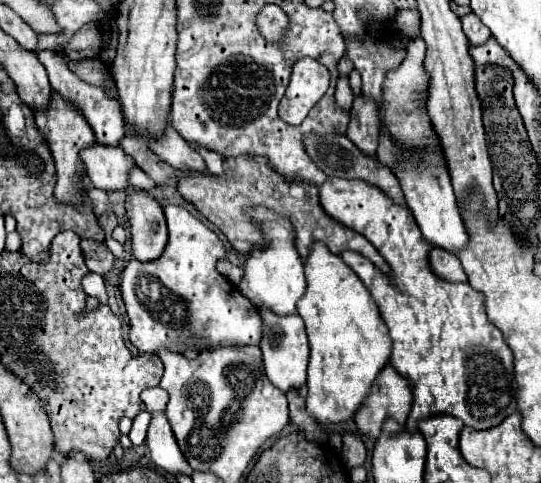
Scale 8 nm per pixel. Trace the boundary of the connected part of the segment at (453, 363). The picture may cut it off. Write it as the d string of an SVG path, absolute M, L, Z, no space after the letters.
M328 178L320 188L320 198L326 208L326 212L342 222L344 226L360 232L364 238L368 238L374 248L382 254L382 258L390 264L392 280L380 272L368 258L362 258L358 252L342 252L342 260L360 276L360 280L370 290L374 302L378 304L382 318L390 330L392 336L392 356L390 366L400 372L410 384L412 384L412 412L406 420L408 430L416 430L416 422L434 414L450 414L454 418L460 418L466 426L472 426L476 430L486 430L492 426L498 426L506 416L516 412L516 380L514 380L514 366L512 366L512 352L504 344L502 332L488 320L486 306L484 306L484 294L474 290L468 282L454 284L446 282L442 278L436 278L430 268L428 252L434 248L430 242L426 242L420 234L420 228L410 214L408 208L396 206L396 202L378 190L378 186L372 186L364 180L340 180L340 178Z

